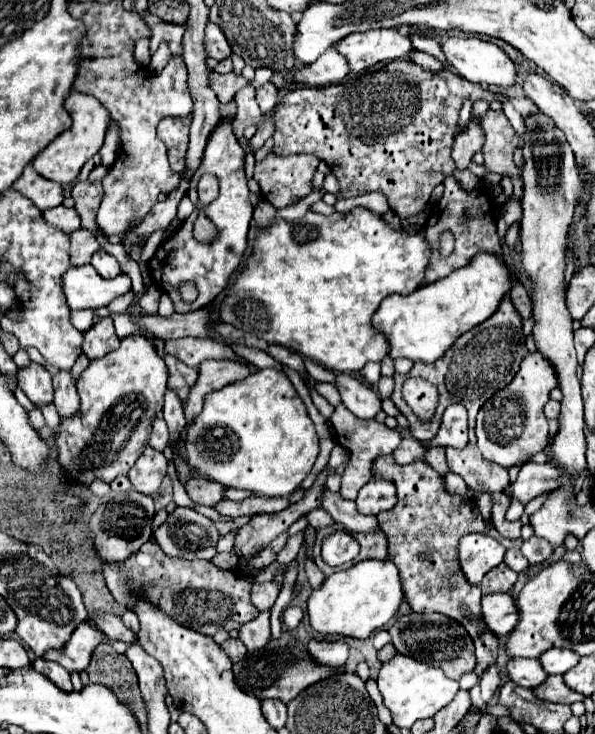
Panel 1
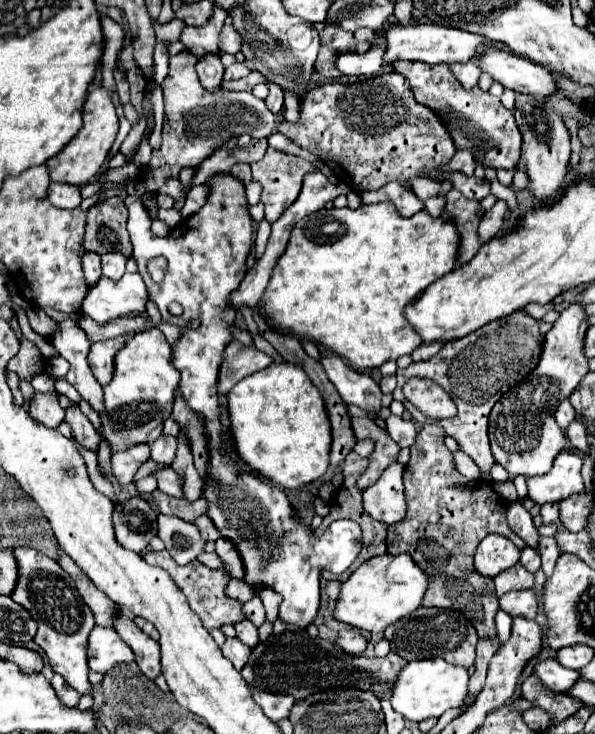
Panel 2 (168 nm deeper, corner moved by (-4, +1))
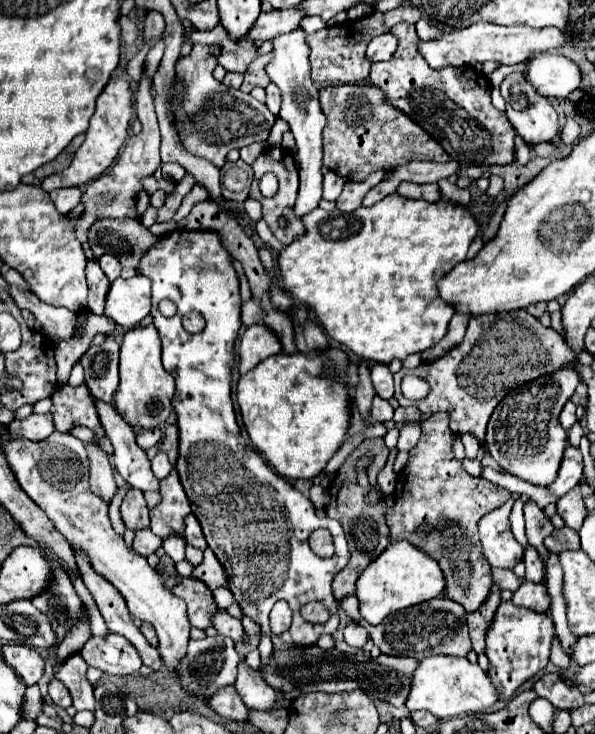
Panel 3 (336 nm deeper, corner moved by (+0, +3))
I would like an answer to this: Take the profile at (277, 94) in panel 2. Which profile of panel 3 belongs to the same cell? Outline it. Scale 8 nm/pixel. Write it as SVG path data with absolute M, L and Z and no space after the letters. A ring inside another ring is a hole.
M269 84L265 90L267 90L267 102L265 104L277 116L279 108L281 108L281 92L279 92L279 88L275 84Z

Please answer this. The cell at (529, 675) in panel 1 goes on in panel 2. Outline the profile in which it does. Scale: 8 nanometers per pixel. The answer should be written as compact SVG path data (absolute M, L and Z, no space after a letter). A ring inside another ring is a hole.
M553 658L537 662L533 666L533 676L537 676L543 682L543 686L549 686L549 690L555 692L567 692L579 680L579 672L563 668Z

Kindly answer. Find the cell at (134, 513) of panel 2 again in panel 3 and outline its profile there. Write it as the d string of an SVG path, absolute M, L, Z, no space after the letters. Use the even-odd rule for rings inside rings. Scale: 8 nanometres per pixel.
M149 528L141 530L135 534L135 540L133 540L133 548L137 554L141 554L143 558L151 556L157 552L157 548L163 544L163 540L159 540L159 536L155 536Z

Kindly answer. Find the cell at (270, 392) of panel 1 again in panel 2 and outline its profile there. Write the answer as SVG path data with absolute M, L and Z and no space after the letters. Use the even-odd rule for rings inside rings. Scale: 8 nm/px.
M271 364L233 386L227 394L231 438L237 456L265 480L283 490L301 488L329 468L331 430L323 398L301 366Z

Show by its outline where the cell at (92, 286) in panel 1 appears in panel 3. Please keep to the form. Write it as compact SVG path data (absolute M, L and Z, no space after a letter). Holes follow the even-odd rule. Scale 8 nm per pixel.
M137 274L129 280L117 278L105 302L105 316L131 330L151 312L151 280Z

